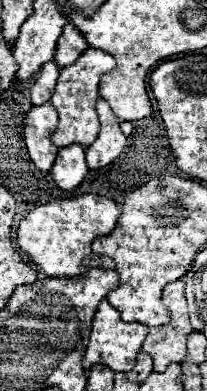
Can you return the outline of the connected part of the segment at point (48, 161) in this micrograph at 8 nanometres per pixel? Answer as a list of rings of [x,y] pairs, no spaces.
[[[51,103],[33,107],[25,119],[25,145],[31,161],[37,169],[49,171],[57,157],[57,147],[51,143],[51,135],[57,127],[57,111]]]

